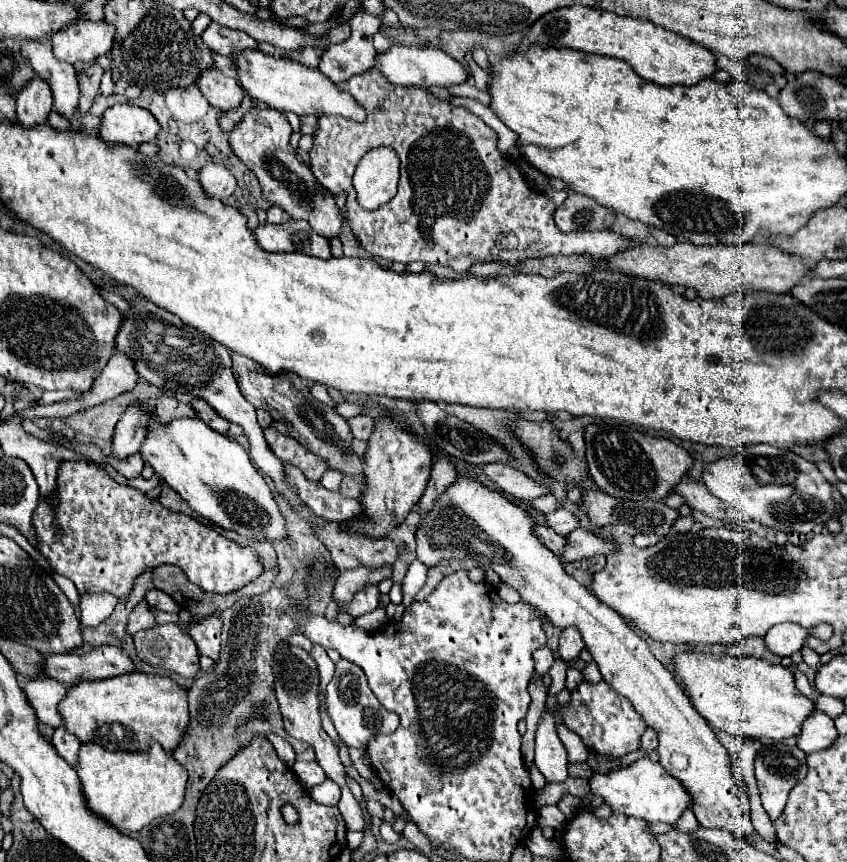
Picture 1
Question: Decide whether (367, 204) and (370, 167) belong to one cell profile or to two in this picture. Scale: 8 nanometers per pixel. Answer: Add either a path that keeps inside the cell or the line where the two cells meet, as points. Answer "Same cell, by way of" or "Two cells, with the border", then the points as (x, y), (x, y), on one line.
Same cell, by way of (363, 186)

